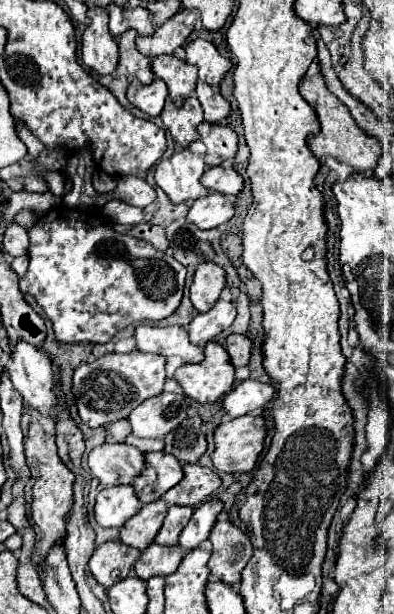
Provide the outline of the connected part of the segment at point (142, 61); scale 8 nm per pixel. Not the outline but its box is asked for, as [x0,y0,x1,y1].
[120,29,154,85]

